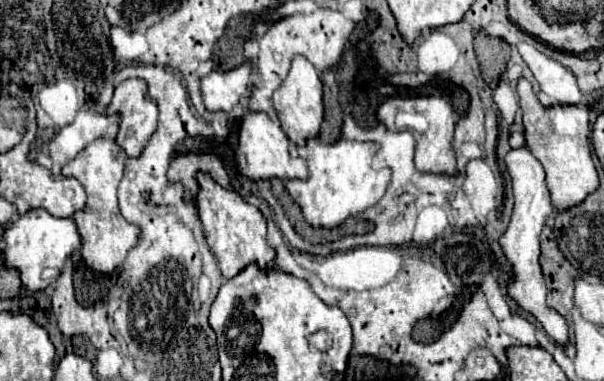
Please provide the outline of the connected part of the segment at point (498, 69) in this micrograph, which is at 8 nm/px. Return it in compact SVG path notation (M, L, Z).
M478 34L474 42L474 50L478 56L478 64L482 68L482 78L494 90L506 68L510 46L500 38L488 38L484 34Z

